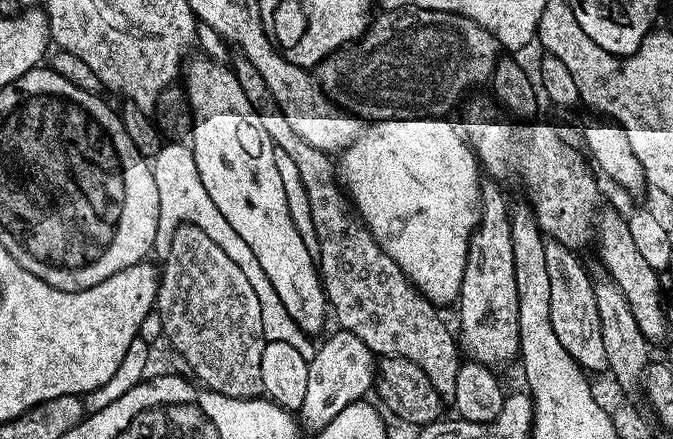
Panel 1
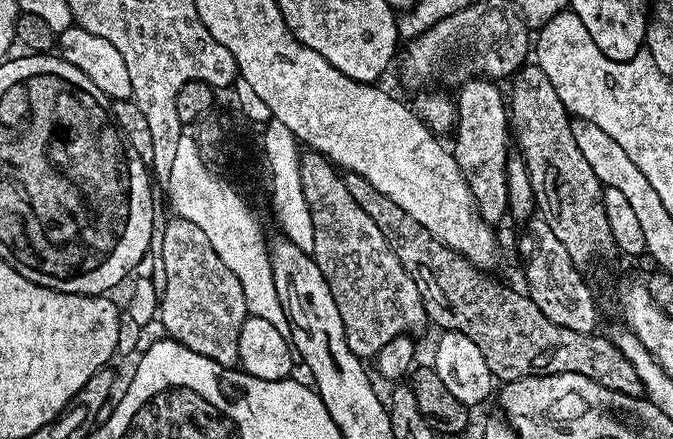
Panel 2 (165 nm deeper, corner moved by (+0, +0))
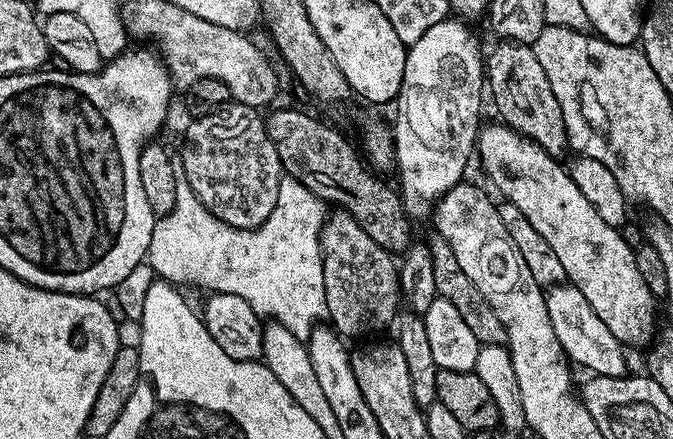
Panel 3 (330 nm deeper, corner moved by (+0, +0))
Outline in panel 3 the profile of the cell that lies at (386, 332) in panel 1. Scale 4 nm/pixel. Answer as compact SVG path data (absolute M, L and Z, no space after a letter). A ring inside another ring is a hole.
M333 212L336 213L329 215L320 232L327 319L331 327L344 338L380 332L397 319L402 308L397 263L394 264L393 255L375 242L374 238L370 238L349 212Z

